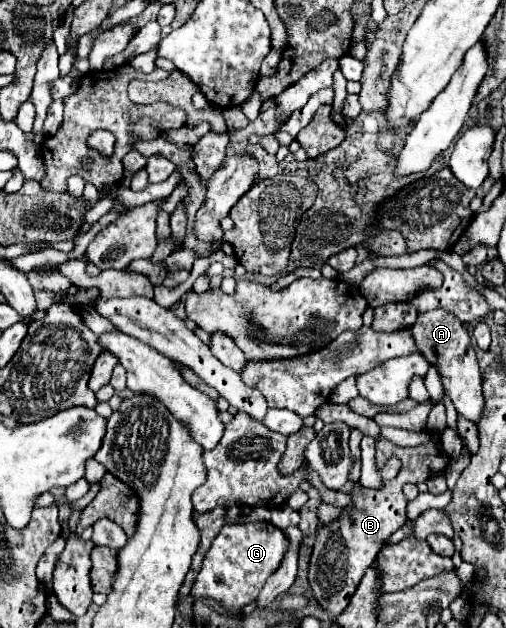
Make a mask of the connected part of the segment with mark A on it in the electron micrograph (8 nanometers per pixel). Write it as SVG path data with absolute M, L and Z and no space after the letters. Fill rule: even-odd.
M433 309L419 313L415 325L411 327L411 337L415 339L417 351L439 371L445 395L449 395L457 413L469 421L479 421L483 411L483 391L481 391L481 371L477 363L475 349L465 325L445 309Z

